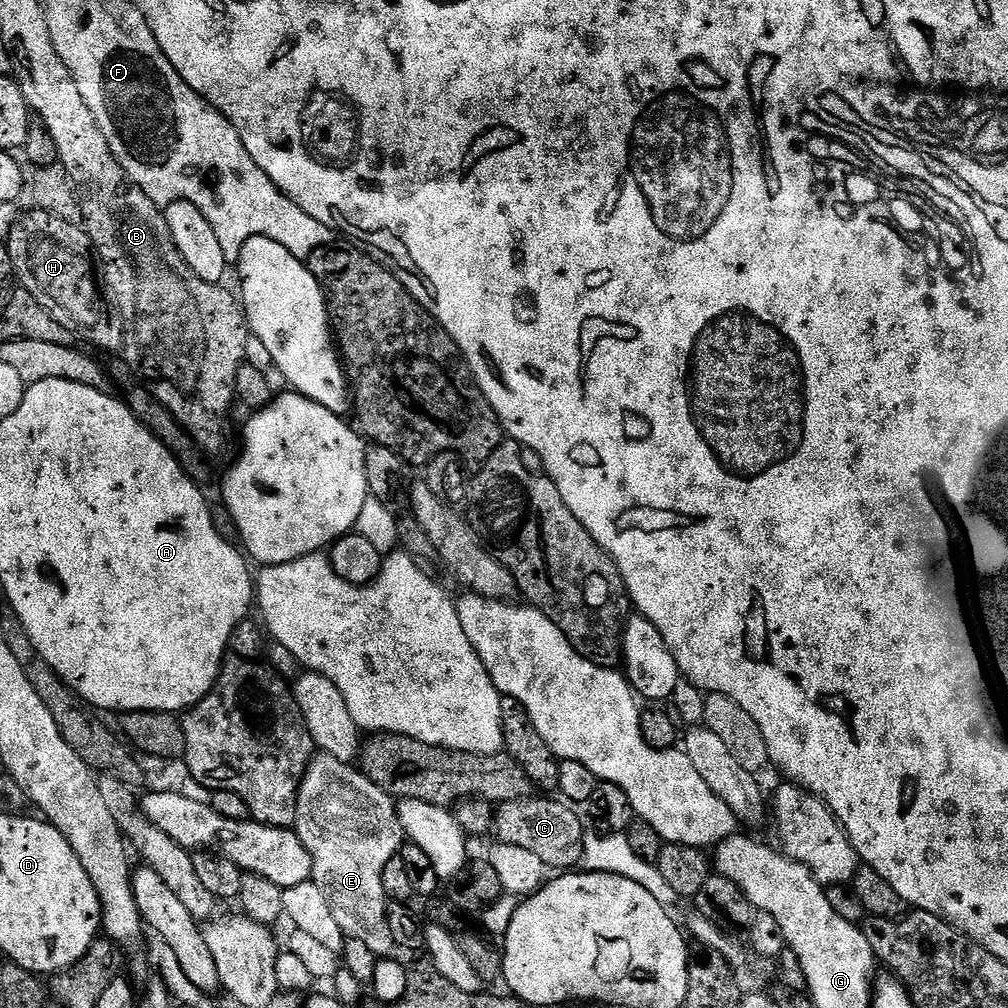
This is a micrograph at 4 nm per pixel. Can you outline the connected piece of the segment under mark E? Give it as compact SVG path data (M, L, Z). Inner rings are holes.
M325 752L313 755L298 790L294 831L302 846L306 846L312 855L311 883L318 885L322 894L326 894L326 902L330 902L330 910L345 937L370 946L378 958L391 957L395 953L392 951L398 948L388 925L390 901L386 890L382 890L382 870L386 870L386 862L397 856L406 843L404 827L400 825L396 813L397 807L397 801L374 786L374 782L370 782L359 767L338 762L338 758Z

